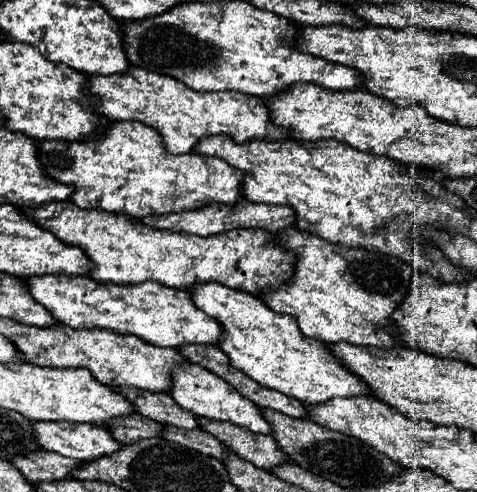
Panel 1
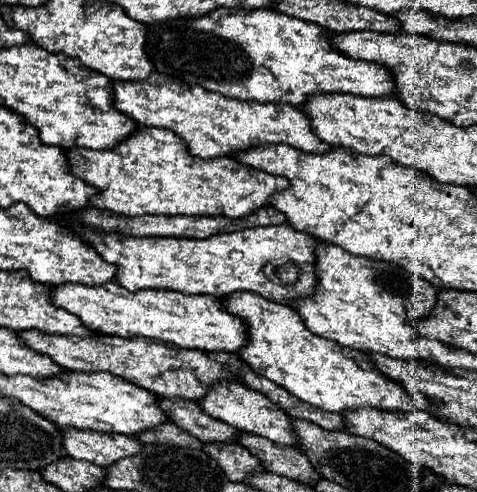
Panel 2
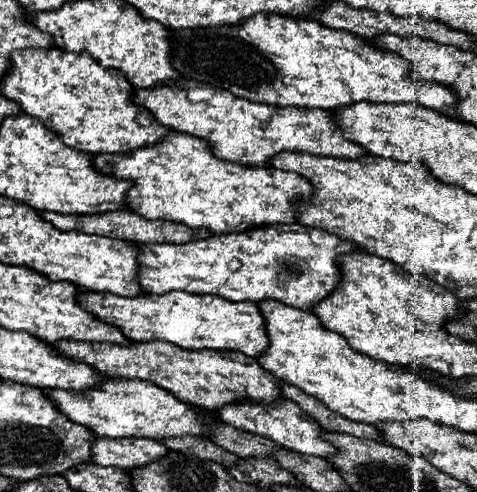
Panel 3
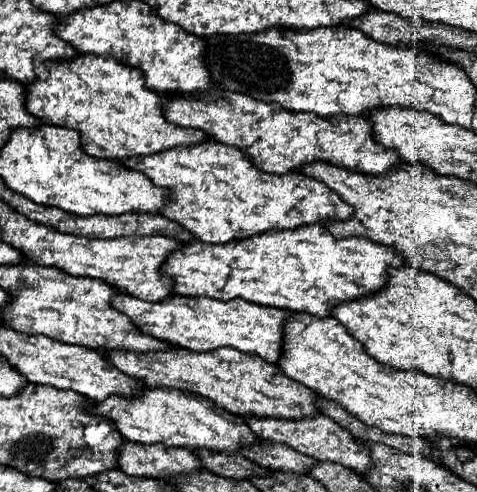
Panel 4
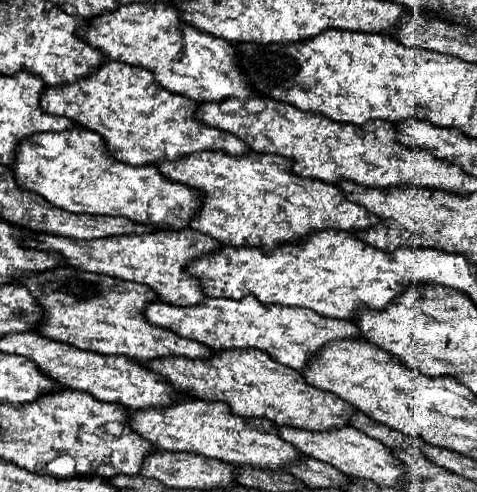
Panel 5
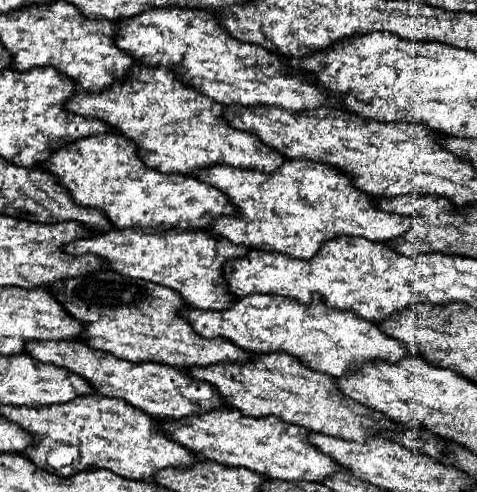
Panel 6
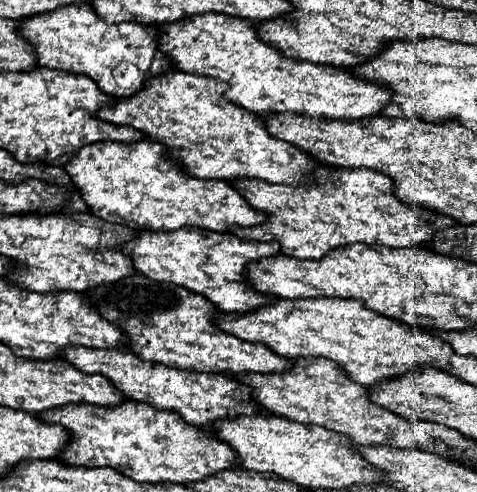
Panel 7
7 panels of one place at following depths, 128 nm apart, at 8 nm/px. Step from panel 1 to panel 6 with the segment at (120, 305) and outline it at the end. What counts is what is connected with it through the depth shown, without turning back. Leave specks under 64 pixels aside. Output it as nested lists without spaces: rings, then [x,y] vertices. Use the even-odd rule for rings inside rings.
[[[250,294],[246,298],[236,298],[236,304],[232,304],[232,308],[224,308],[224,312],[200,312],[194,308],[184,308],[182,316],[202,338],[226,338],[250,354],[286,352],[304,362],[304,366],[332,378],[344,376],[370,360],[398,362],[408,354],[402,342],[384,336],[374,322],[364,320],[354,312],[332,310],[318,298],[310,306],[302,306],[290,298]]]

